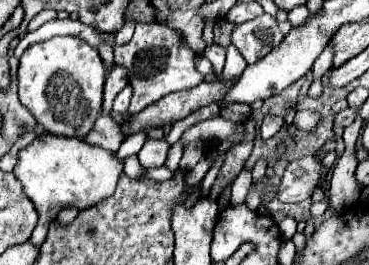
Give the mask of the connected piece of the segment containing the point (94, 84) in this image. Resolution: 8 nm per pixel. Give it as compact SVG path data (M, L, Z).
M59 36L29 46L19 58L19 100L51 134L83 138L101 114L105 66L99 52L81 38Z

